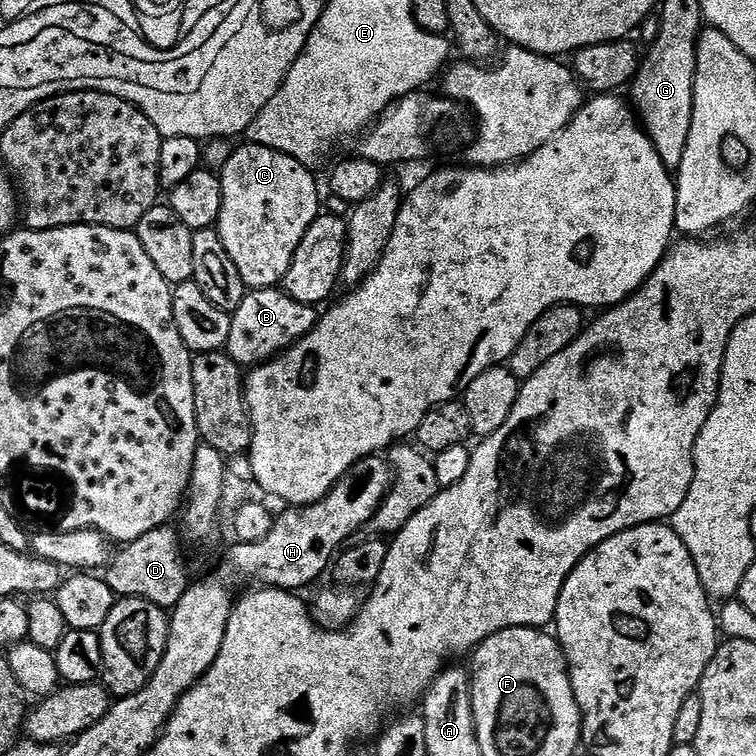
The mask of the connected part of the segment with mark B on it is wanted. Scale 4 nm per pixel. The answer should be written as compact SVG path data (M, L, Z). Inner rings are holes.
M280 286L245 291L242 302L230 315L232 321L226 351L228 357L241 366L255 366L280 355L285 348L308 334L318 319L313 305L294 302L294 298L290 298L290 294Z

